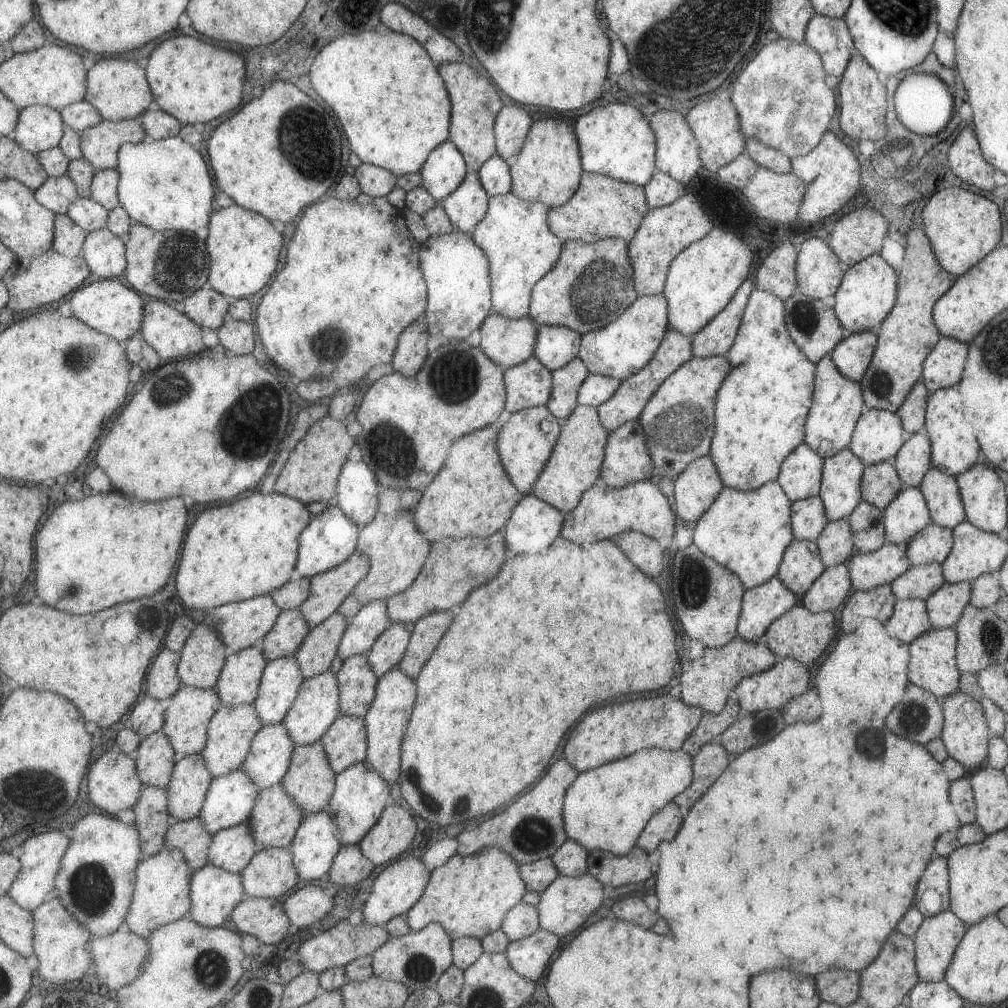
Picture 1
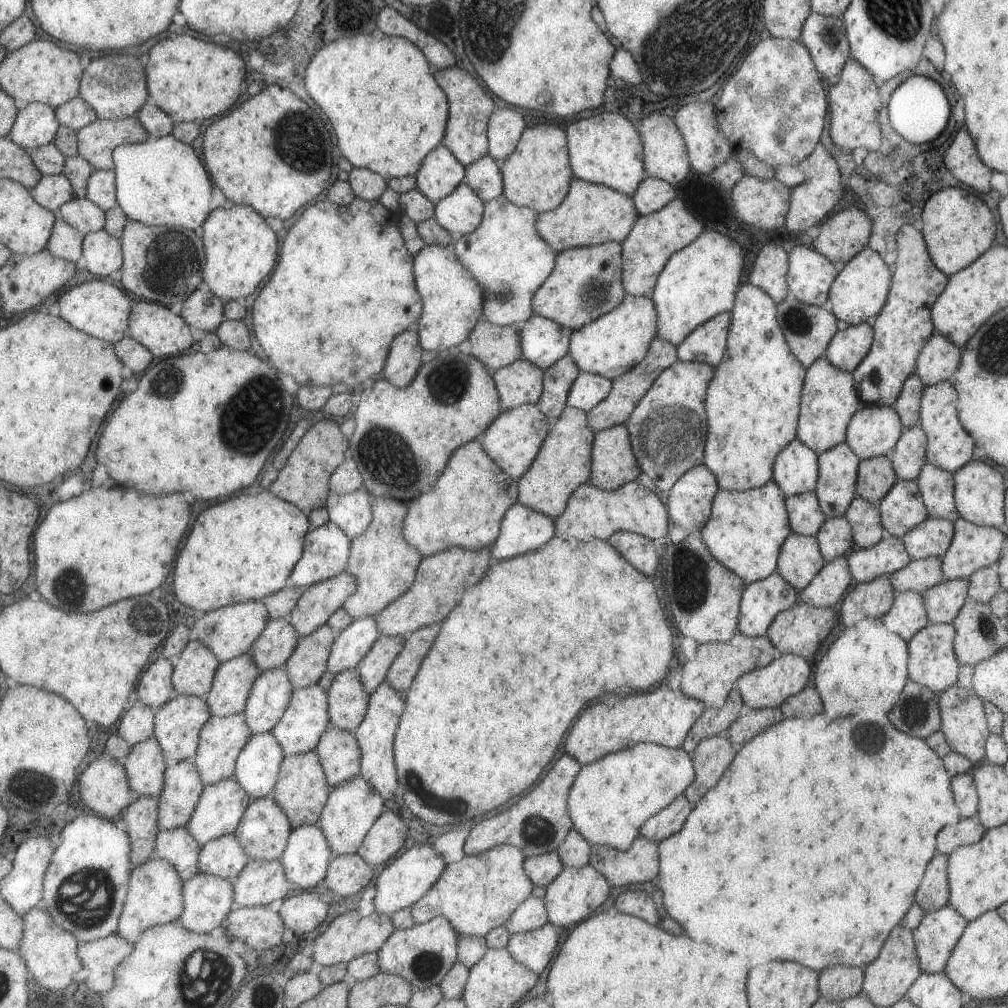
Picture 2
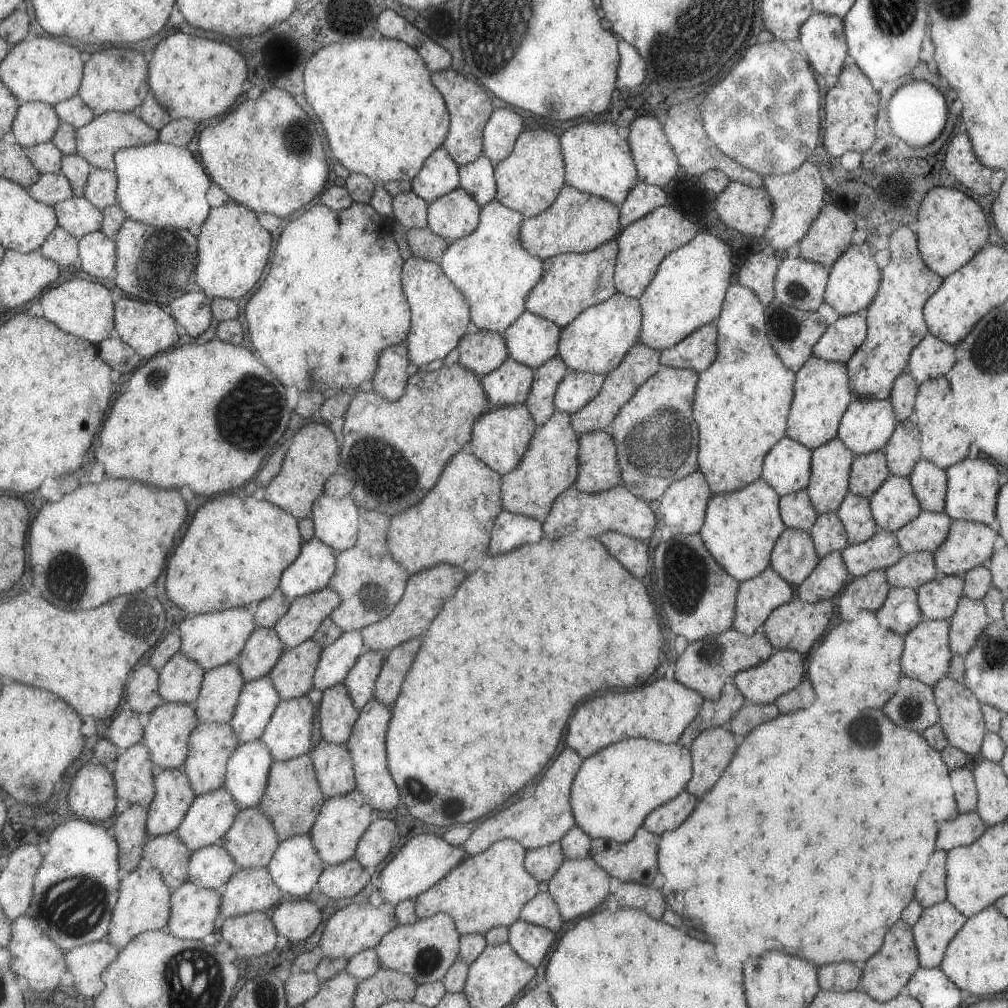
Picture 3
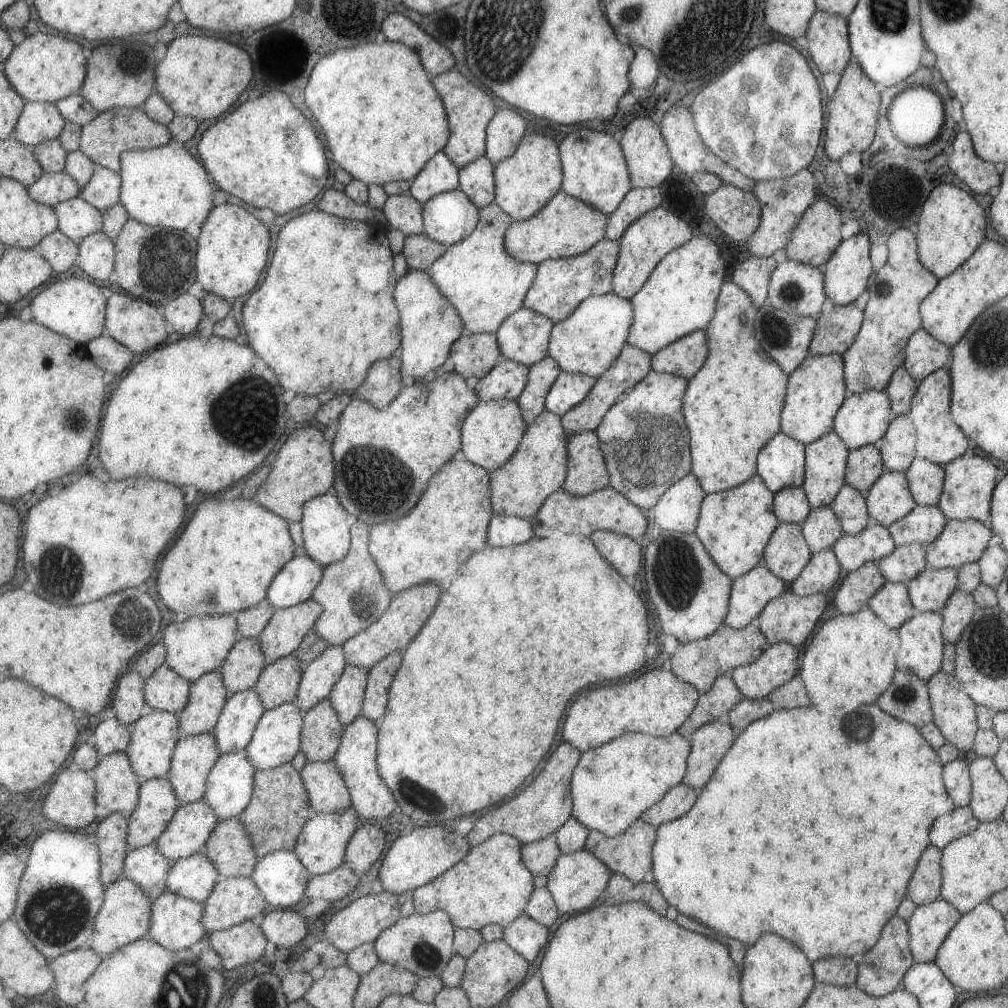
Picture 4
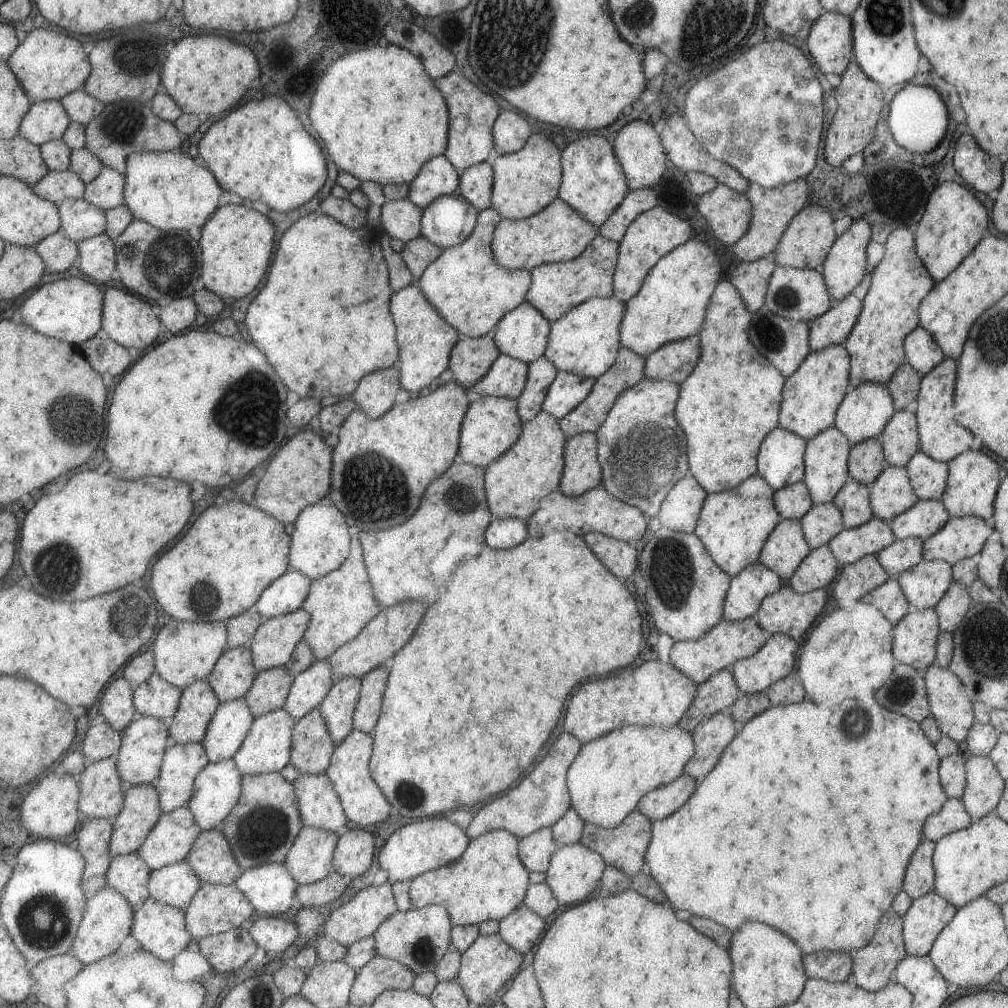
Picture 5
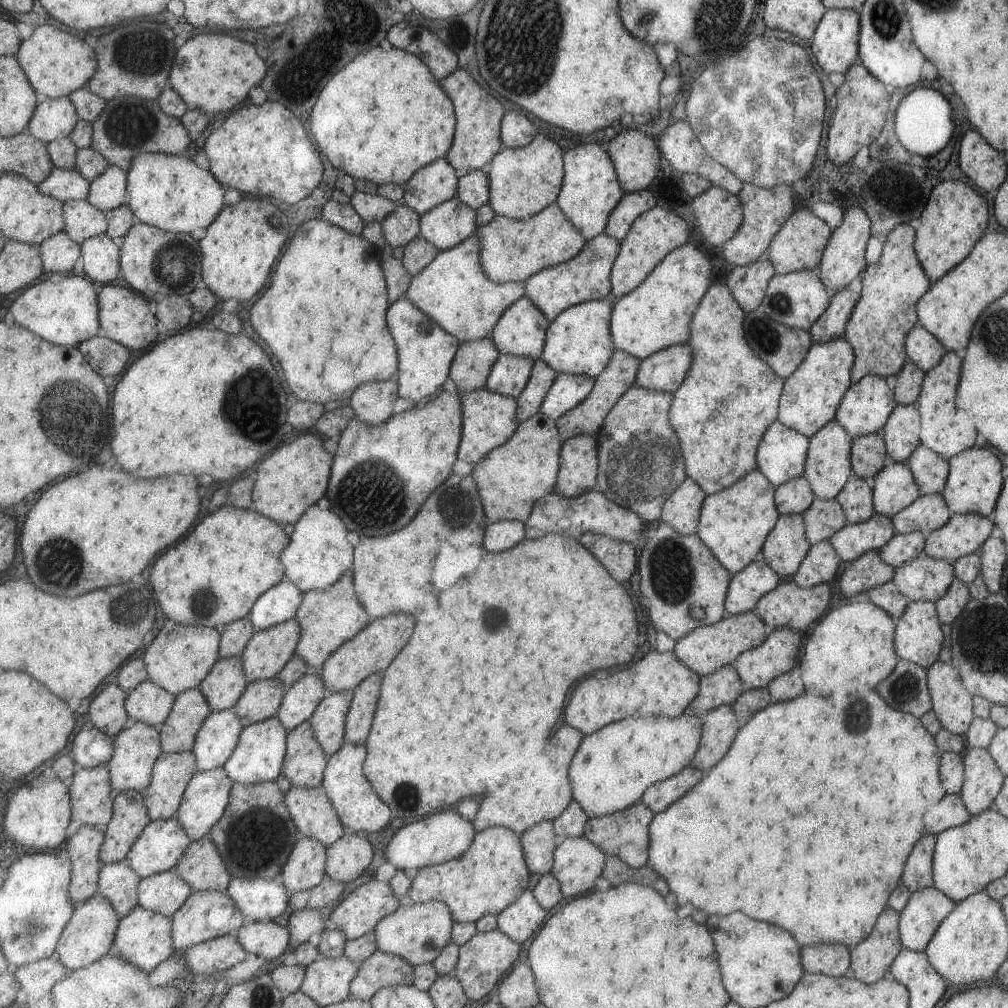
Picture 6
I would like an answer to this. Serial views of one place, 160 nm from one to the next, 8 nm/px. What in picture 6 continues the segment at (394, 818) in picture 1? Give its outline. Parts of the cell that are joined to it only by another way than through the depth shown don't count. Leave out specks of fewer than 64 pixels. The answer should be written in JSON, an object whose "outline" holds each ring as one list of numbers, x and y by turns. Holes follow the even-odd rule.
{"outline":[[348,832,328,847,326,874,346,883,359,878,373,862,373,844,359,832]]}

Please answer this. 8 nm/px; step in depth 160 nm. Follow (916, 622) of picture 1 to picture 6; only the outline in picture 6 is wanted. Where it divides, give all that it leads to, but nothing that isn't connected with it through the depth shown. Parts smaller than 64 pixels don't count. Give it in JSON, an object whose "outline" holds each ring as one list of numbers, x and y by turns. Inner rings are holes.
{"outline":[[891,580,856,594,850,602,874,604,877,608,884,610,893,620,897,620,905,612,909,600,897,590,895,583]]}

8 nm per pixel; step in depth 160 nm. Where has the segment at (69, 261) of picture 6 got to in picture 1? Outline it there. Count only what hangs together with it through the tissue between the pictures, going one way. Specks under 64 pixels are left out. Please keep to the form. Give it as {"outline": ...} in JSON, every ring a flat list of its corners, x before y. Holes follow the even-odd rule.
{"outline":[[68,214,58,215,55,223,54,246,65,256,72,259,82,255,83,244,89,233,80,224,77,224]]}

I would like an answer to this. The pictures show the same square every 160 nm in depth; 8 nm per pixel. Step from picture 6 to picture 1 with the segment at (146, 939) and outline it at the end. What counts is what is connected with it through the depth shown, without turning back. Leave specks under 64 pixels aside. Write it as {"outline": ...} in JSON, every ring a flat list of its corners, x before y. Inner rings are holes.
{"outline":[[209,862,194,872,192,880,192,910,190,918,206,927,230,925,231,914,247,897,242,873,229,872]]}

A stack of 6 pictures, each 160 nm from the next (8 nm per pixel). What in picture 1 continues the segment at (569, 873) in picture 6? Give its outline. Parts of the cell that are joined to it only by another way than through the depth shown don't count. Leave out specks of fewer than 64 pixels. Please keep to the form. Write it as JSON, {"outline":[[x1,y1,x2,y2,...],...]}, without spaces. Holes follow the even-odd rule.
{"outline":[[589,873,576,877,557,875,553,883,540,892,539,900,535,906,538,914,539,929,555,933,559,938,575,932,585,924,588,916,599,908,604,896,604,887]]}

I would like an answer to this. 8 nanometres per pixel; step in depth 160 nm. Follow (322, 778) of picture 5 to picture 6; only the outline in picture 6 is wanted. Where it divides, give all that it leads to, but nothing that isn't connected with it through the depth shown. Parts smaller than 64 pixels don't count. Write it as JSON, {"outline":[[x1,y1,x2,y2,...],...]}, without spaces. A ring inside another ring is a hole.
{"outline":[[324,785,320,787,295,787,286,794,291,816,301,836,320,840,330,847,347,833,334,802]]}

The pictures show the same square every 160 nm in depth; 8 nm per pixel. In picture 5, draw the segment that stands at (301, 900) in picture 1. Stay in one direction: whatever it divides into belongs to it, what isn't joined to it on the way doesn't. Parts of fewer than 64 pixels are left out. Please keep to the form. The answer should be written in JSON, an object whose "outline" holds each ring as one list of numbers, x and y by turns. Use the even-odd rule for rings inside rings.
{"outline":[[257,915,247,924,258,945,269,953,283,953,299,936,297,924,273,915]]}

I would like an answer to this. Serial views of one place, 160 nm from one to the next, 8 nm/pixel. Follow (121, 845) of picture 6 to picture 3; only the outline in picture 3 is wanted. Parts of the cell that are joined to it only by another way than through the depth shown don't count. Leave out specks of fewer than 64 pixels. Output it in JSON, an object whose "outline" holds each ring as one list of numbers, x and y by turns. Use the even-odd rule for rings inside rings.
{"outline":[[181,768,159,770,154,781,156,797,147,825,151,837,177,832,198,796,190,776]]}

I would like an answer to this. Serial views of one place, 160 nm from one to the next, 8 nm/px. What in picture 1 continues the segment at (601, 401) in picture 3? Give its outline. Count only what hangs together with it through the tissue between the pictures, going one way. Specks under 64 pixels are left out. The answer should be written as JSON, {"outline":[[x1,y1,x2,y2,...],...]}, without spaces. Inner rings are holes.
{"outline":[[668,328,654,352,652,359,640,368,633,376,628,376,626,379,620,379,621,384,613,393,613,396,604,403,596,406,598,417,603,428,608,432,619,428,624,422,630,420,638,420,640,412,643,410,645,403,651,398,651,395,659,388,659,385,679,368,681,364,692,356,692,338,689,335,681,334,675,329]]}

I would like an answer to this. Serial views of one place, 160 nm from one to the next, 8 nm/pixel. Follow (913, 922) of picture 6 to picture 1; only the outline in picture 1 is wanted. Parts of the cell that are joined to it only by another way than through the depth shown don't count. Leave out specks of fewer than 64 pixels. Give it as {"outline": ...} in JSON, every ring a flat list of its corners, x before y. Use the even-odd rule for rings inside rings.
{"outline":[[949,910,921,921,919,928,912,936,914,940,914,967,919,981,936,983,944,980,946,968,966,929,967,926]]}

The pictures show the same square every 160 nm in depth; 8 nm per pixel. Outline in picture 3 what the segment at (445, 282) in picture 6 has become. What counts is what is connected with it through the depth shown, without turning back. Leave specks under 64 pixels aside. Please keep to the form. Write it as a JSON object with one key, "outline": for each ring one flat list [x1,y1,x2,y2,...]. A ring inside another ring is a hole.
{"outline":[[496,198,482,207,478,229,472,235,452,241,439,264,451,280,466,294,470,302,474,329,501,333,526,310,526,296,539,283,544,274,544,261,532,255,520,243,520,228,525,220,522,213,507,208]]}

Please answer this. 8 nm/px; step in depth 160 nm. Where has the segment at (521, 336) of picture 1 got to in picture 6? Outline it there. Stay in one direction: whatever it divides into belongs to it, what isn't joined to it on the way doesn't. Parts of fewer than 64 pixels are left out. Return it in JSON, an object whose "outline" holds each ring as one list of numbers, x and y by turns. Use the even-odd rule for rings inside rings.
{"outline":[[490,338,461,344,450,372,450,378,459,391,470,393,487,388,491,367,497,362,498,353]]}

